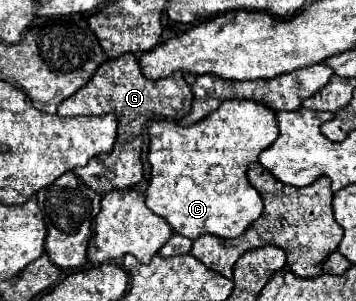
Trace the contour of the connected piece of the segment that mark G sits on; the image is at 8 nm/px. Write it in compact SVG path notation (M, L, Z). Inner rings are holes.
M122 54L120 58L106 60L100 70L90 78L88 86L84 90L78 90L72 94L72 98L66 98L58 106L60 116L88 116L88 114L116 114L118 118L118 138L114 144L114 150L110 154L100 154L90 158L86 166L80 166L74 170L74 174L92 190L98 194L106 194L114 188L124 190L134 184L138 184L144 176L142 170L142 130L144 126L154 118L170 118L176 120L184 114L184 110L192 104L192 90L184 80L182 72L176 72L174 76L150 80L144 78L140 62L134 54Z

